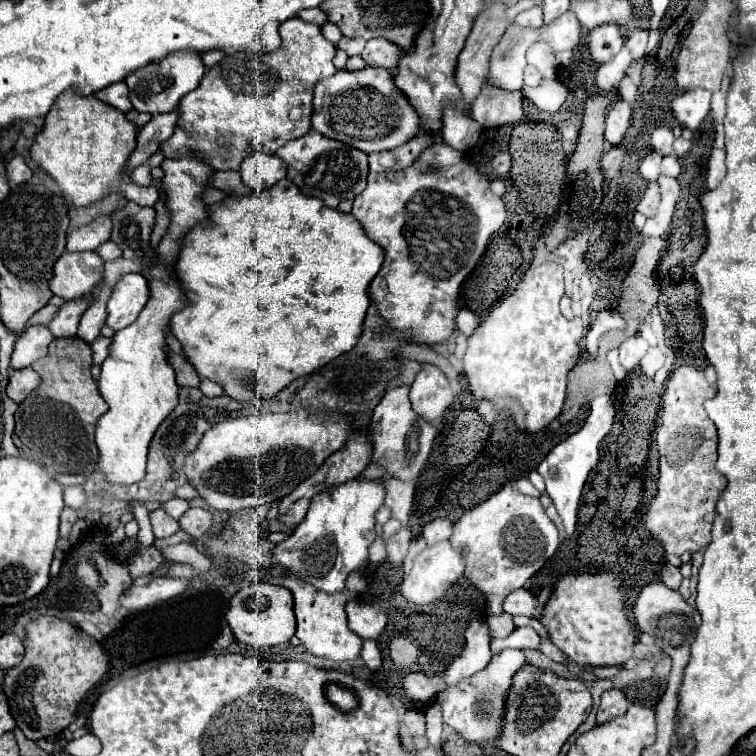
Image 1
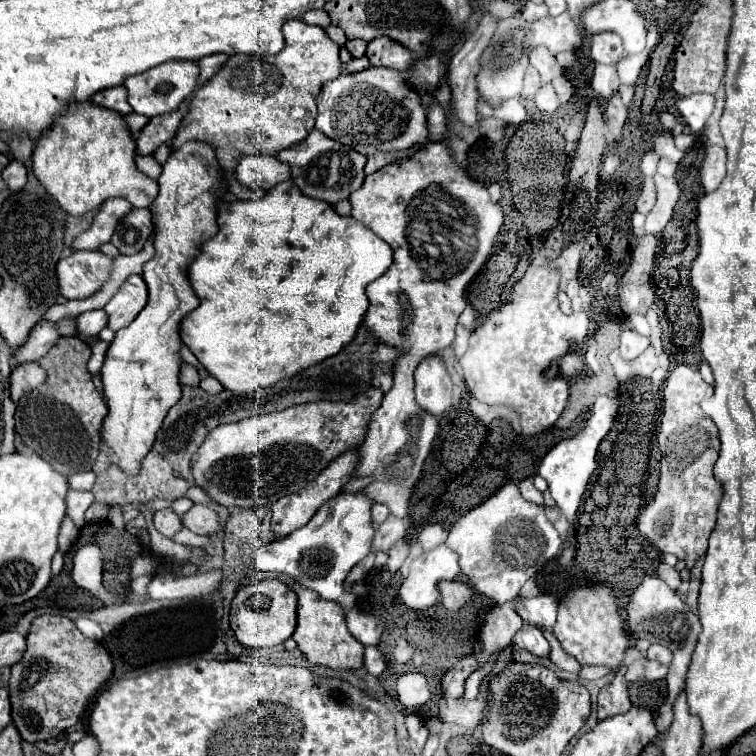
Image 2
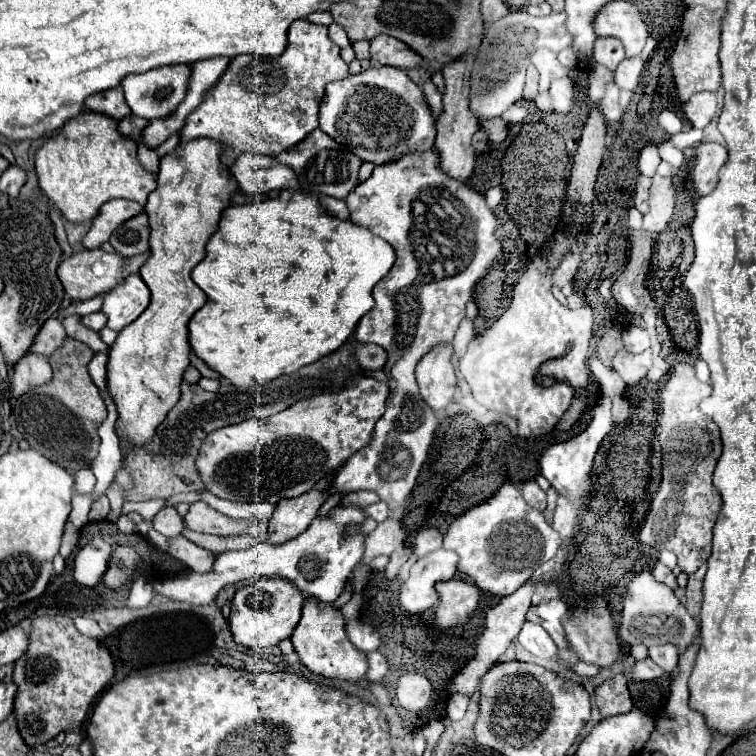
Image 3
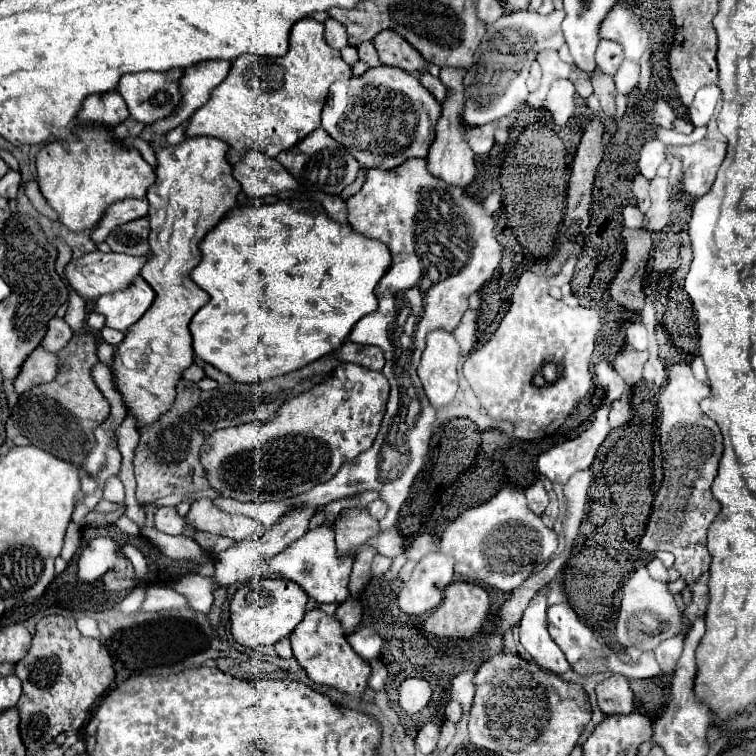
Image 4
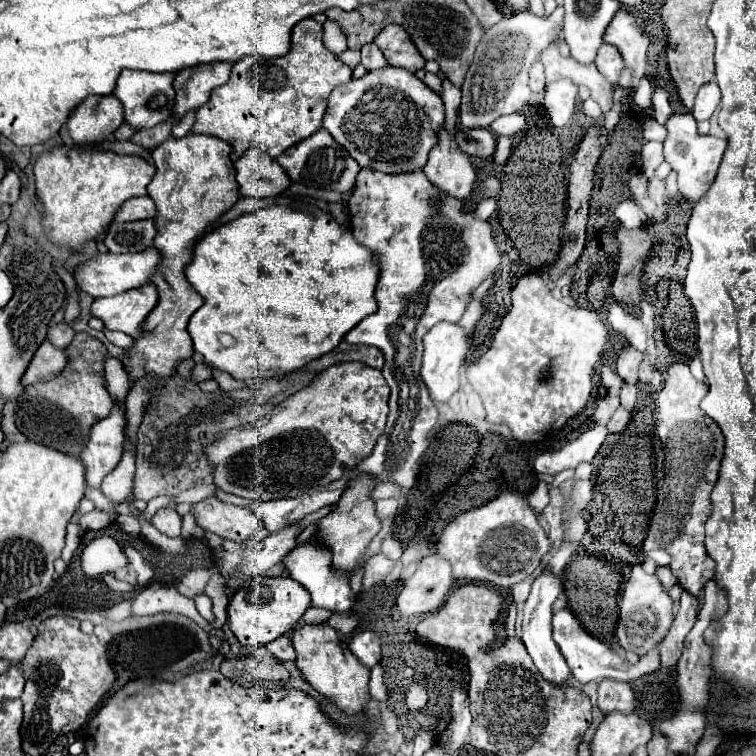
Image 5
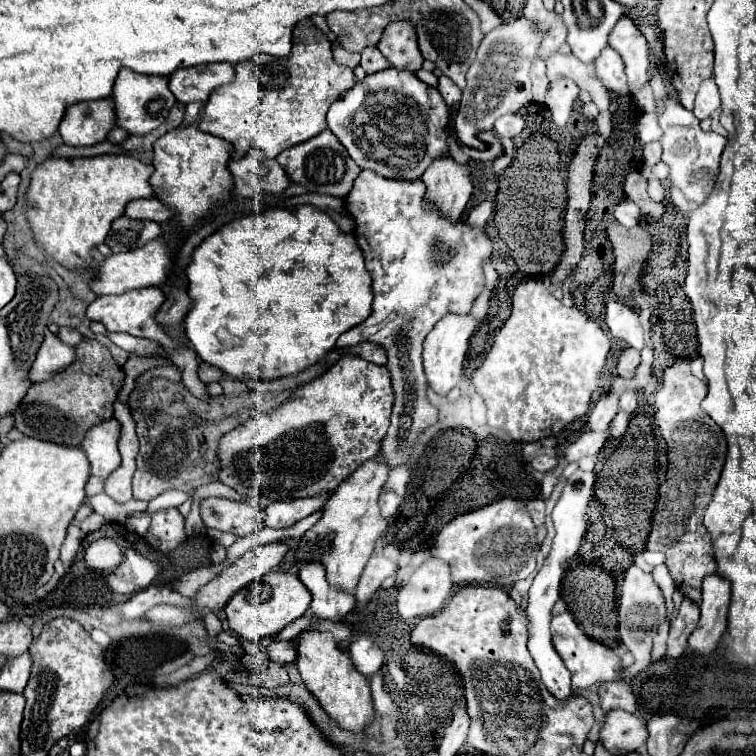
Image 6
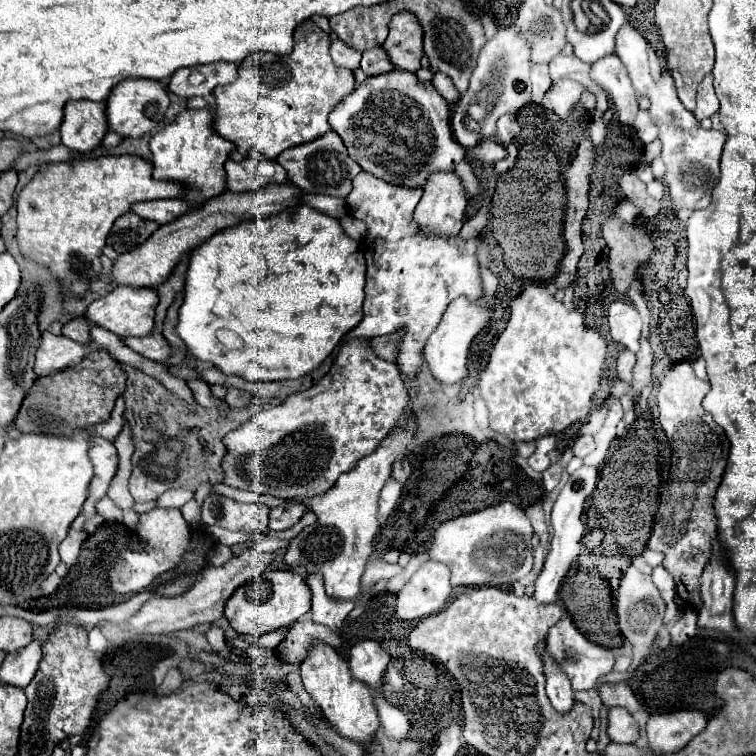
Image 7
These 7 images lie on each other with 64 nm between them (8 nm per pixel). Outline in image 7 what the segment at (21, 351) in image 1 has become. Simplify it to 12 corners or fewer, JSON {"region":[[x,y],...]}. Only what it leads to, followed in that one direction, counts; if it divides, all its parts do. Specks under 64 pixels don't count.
{"region":[[72,320],[62,326],[62,336],[90,342],[90,322]]}

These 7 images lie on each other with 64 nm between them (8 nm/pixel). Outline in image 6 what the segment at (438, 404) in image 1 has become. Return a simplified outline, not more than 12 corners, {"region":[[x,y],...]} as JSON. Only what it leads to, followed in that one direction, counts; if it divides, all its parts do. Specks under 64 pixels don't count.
{"region":[[448,314],[424,340],[424,374],[436,394],[460,382],[472,316]]}

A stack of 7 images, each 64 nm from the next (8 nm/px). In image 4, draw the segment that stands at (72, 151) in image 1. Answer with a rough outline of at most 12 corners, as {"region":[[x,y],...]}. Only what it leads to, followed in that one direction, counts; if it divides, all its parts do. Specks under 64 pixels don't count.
{"region":[[100,124],[36,154],[44,198],[72,232],[156,180]]}

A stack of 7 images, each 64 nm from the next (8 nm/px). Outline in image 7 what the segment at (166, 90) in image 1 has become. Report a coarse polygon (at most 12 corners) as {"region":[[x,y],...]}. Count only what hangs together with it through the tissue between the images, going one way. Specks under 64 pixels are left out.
{"region":[[118,82],[108,98],[108,126],[138,138],[170,106],[164,84]]}

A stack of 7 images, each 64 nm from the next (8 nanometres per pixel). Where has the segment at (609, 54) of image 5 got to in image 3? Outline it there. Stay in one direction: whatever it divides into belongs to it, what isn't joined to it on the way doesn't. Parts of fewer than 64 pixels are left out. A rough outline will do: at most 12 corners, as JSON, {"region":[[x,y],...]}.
{"region":[[600,36],[594,42],[594,60],[616,68],[624,58],[618,38]]}

